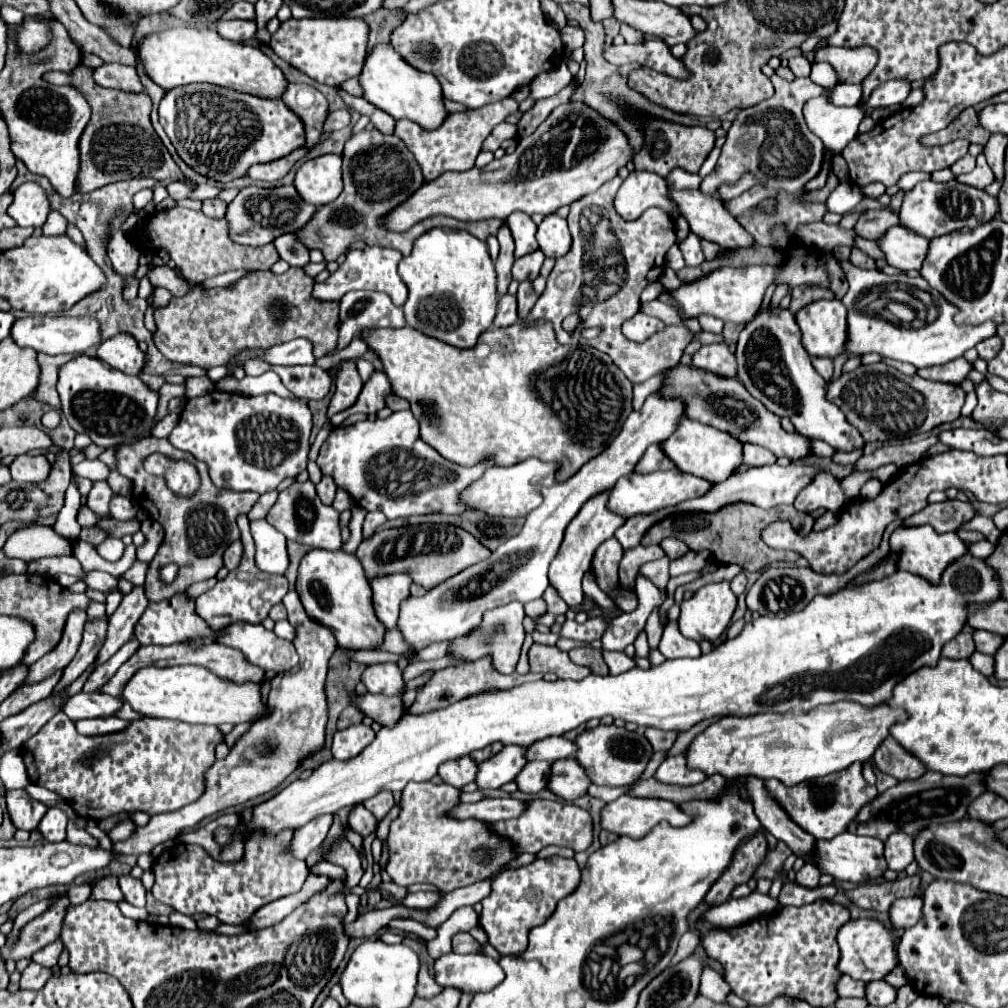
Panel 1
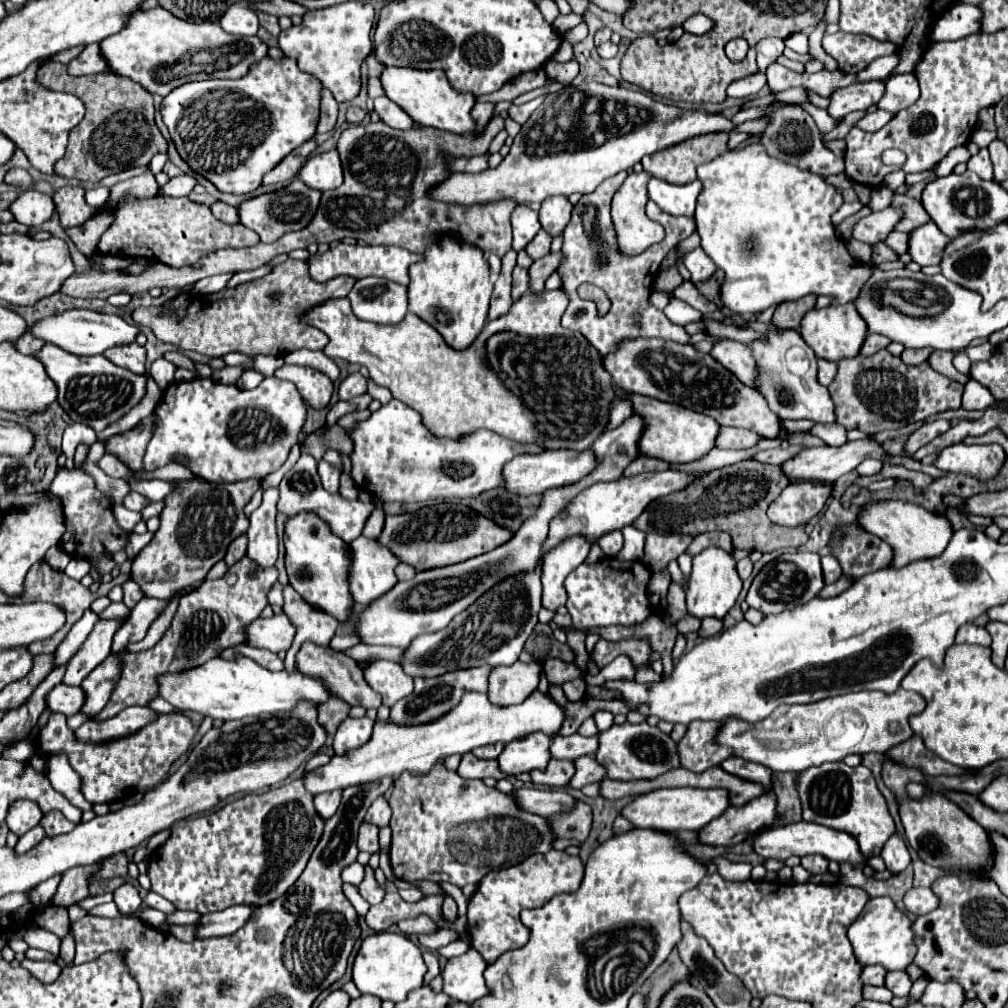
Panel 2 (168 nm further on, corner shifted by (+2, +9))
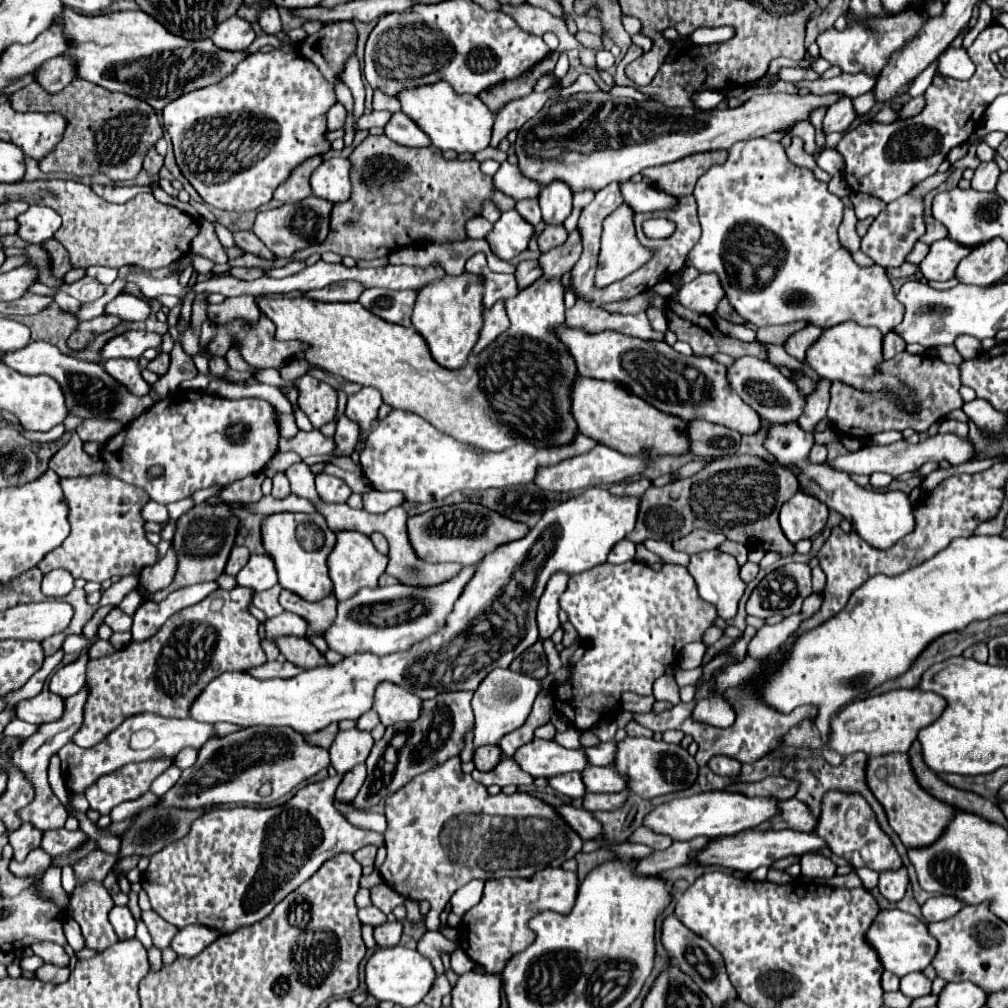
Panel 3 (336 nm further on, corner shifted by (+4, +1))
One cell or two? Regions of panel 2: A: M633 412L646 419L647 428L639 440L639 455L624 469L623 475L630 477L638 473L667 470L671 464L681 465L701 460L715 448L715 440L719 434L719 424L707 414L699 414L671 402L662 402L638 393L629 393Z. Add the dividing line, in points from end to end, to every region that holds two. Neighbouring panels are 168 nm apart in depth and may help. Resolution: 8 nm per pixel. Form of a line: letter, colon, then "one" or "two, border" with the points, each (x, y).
A: two, border (639, 453), (664, 459), (670, 464)

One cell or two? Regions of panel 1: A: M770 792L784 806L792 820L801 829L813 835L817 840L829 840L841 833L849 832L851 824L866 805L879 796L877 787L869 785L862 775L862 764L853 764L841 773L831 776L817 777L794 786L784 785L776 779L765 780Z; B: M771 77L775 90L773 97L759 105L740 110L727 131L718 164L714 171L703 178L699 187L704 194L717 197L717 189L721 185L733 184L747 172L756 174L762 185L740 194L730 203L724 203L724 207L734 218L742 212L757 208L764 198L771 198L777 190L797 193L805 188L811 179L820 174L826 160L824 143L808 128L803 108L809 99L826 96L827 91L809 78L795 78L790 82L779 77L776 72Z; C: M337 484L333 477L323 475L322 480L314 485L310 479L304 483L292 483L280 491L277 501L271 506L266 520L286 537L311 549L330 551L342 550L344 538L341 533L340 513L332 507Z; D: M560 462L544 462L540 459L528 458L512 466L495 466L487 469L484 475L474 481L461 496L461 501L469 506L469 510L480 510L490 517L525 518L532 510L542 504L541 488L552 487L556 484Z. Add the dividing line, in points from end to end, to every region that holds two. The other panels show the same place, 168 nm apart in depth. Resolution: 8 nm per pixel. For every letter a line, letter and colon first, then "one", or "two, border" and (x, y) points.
A: one
B: one
C: two, border (315, 485), (317, 496), (324, 503), (331, 506)
D: one

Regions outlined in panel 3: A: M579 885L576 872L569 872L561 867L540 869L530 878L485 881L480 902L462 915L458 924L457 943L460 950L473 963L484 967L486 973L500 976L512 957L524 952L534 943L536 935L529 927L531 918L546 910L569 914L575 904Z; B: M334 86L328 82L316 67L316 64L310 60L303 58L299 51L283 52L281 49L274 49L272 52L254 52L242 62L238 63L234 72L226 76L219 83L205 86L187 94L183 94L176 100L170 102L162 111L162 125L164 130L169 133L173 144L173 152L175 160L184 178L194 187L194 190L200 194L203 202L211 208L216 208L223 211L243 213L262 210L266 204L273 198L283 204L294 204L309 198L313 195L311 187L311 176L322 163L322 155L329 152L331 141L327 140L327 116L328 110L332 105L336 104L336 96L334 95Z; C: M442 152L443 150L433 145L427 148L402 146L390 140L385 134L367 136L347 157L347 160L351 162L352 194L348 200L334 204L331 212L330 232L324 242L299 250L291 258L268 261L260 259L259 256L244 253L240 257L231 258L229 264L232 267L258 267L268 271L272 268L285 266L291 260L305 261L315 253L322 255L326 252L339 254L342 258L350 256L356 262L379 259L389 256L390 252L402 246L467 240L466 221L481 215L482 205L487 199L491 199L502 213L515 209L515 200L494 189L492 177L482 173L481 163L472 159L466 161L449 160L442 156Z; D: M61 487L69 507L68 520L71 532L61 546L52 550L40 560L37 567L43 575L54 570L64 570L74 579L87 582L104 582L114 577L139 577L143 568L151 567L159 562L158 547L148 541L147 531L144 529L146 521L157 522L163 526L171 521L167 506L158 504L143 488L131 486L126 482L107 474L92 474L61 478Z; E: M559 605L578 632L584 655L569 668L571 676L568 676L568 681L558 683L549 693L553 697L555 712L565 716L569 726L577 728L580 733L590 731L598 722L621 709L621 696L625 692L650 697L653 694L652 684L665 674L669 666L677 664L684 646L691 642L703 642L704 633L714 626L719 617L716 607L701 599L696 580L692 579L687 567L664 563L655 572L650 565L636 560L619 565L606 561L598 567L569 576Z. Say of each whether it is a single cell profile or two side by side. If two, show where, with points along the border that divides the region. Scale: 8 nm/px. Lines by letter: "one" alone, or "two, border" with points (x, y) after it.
A: one
B: two, border (320, 157), (313, 155), (300, 163), (273, 192), (273, 197)
C: one
D: two, border (151, 499), (140, 510), (140, 514), (146, 520)
E: one

